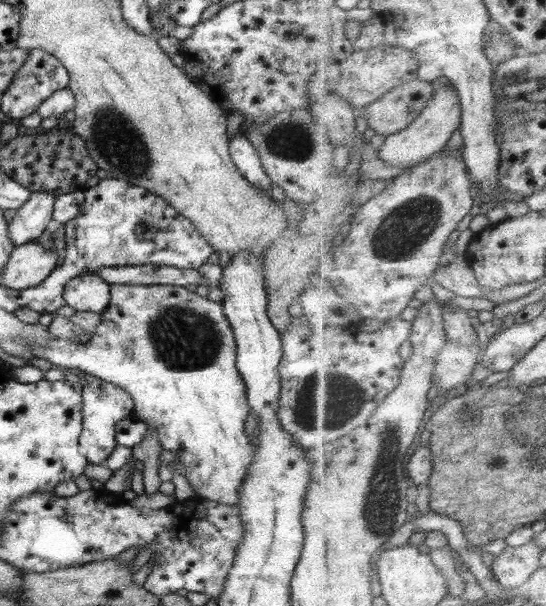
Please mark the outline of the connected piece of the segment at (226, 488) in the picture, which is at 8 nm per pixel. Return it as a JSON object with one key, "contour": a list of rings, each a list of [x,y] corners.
{"contour":[[[113,284],[110,285],[109,294],[111,298],[108,307],[101,313],[102,322],[98,324],[92,334],[92,339],[86,344],[75,343],[65,338],[50,337],[44,343],[32,343],[29,346],[32,354],[52,363],[56,368],[63,368],[64,370],[80,369],[82,373],[94,376],[96,380],[105,381],[114,387],[124,389],[130,394],[134,402],[134,418],[144,422],[148,427],[154,428],[156,430],[156,438],[158,438],[161,447],[176,454],[176,460],[184,466],[184,476],[188,478],[188,482],[194,488],[196,495],[206,500],[228,504],[228,506],[236,505],[238,498],[240,498],[240,484],[244,482],[246,472],[248,472],[248,468],[250,468],[250,464],[254,460],[256,443],[254,443],[253,437],[249,437],[244,429],[246,428],[246,418],[250,414],[250,405],[246,401],[246,385],[244,385],[244,380],[235,366],[237,355],[235,338],[233,337],[232,327],[223,314],[222,304],[220,302],[212,302],[208,298],[202,298],[202,296],[190,292],[190,290],[186,290],[186,287],[182,286]]]}

